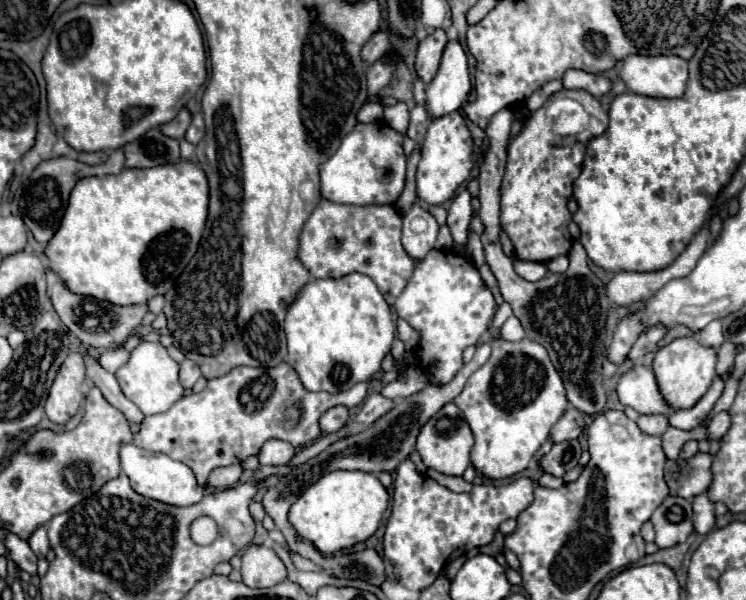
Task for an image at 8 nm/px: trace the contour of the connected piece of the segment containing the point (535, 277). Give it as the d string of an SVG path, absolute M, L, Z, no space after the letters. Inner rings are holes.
M514 260L514 266L516 266L516 272L518 272L524 280L528 280L528 282L538 282L538 280L542 280L542 278L548 274L546 266L540 264L540 262Z

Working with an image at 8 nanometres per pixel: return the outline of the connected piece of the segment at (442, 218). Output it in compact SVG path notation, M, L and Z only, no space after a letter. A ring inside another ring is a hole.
M416 202L418 206L422 206L422 208L426 208L434 218L436 218L436 222L440 224L440 226L444 226L446 224L446 208L444 206L430 206L430 204L426 204L426 202Z

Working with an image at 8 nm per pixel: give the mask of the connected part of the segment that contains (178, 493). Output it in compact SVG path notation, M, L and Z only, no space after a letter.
M124 444L120 450L120 466L122 466L122 472L130 478L132 488L140 496L146 496L164 504L172 504L172 506L198 504L204 496L204 488L198 486L192 470L186 464L166 456L164 452L150 452L134 444Z

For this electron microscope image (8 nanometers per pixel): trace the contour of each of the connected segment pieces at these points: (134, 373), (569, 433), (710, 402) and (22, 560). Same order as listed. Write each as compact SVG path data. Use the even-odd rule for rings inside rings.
M142 342L130 354L130 360L116 372L116 380L128 400L132 400L146 416L160 414L172 408L176 400L184 396L184 388L178 380L178 362L174 362L168 350L160 342Z
M568 408L562 418L554 424L550 436L554 442L564 442L564 440L572 440L578 438L582 434L584 422L582 422L582 414L576 408Z
M716 378L714 384L710 386L710 390L708 390L692 408L674 410L674 412L668 416L670 426L680 428L680 430L692 430L692 428L696 428L696 426L712 412L716 400L718 400L720 394L722 394L722 388L724 388L724 380L722 380L722 378Z
M8 532L6 538L4 538L4 546L10 552L10 558L20 566L20 570L24 570L24 572L28 572L32 576L36 574L36 556L30 550L26 540L14 536L14 532Z

